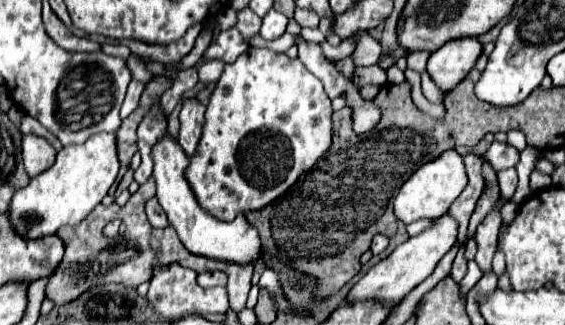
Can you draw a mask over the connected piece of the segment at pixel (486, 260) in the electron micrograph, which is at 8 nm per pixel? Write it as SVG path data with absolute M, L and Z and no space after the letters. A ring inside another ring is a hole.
M500 198L497 202L497 208L493 212L497 212L497 216L493 212L489 212L485 216L485 220L477 226L477 229L473 235L479 244L479 252L475 256L475 262L479 264L481 272L483 274L489 274L491 272L491 262L493 262L493 256L497 252L497 241L499 236L499 226L503 224L501 222L501 216L499 216L499 208L505 200Z

